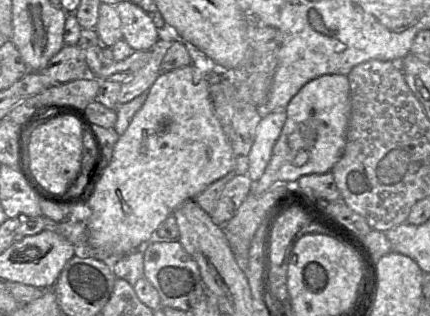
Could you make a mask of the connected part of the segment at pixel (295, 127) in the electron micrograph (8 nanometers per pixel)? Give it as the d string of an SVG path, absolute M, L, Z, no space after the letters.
M327 74L306 83L285 108L287 118L271 159L250 193L261 195L279 183L295 185L304 175L331 172L342 158L351 117L350 85L346 75Z

